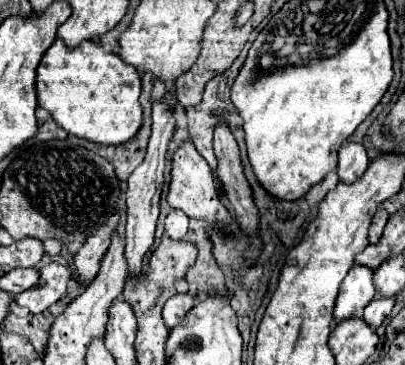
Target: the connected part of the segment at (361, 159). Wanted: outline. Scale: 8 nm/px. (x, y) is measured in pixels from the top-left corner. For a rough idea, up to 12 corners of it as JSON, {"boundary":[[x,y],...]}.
{"boundary":[[345,142],[339,148],[337,174],[353,182],[367,170],[363,144]]}

